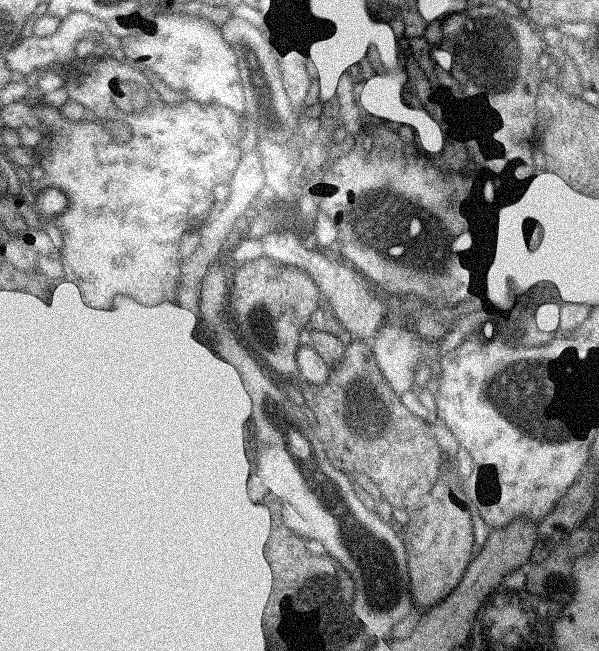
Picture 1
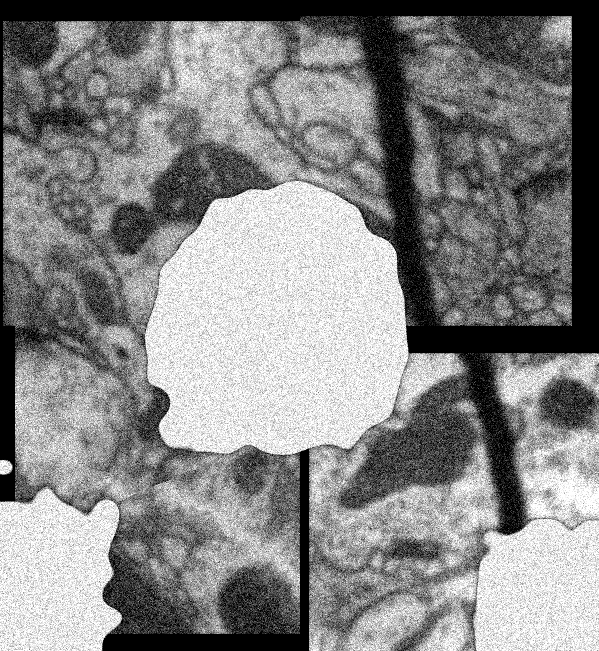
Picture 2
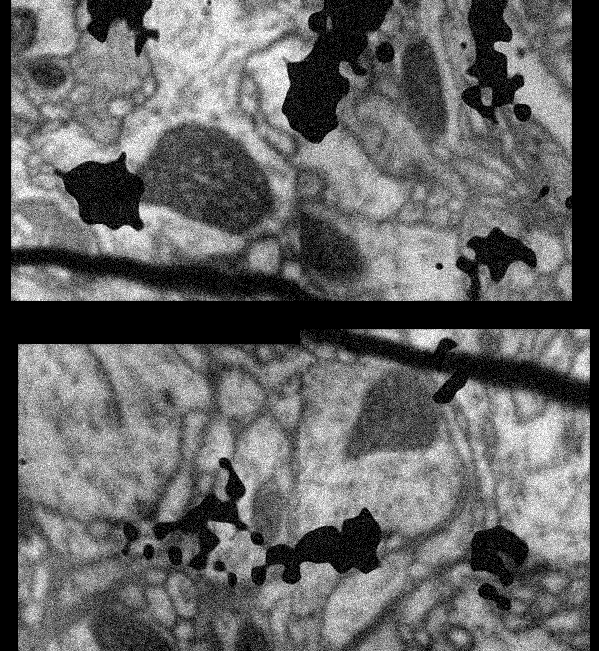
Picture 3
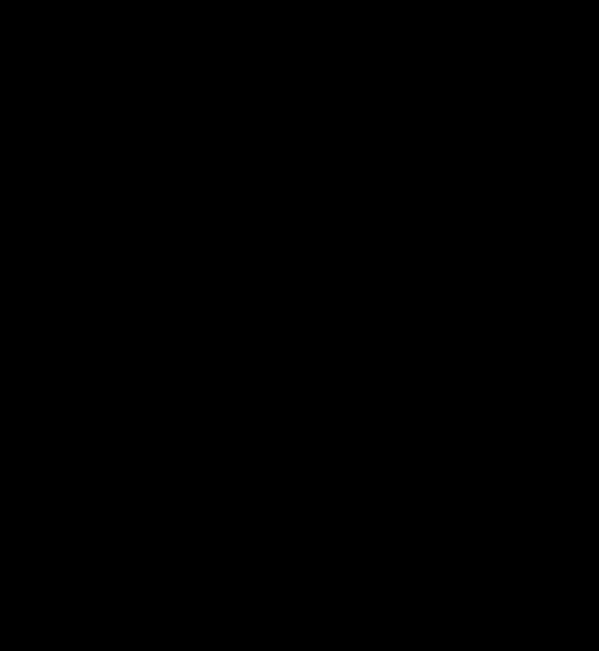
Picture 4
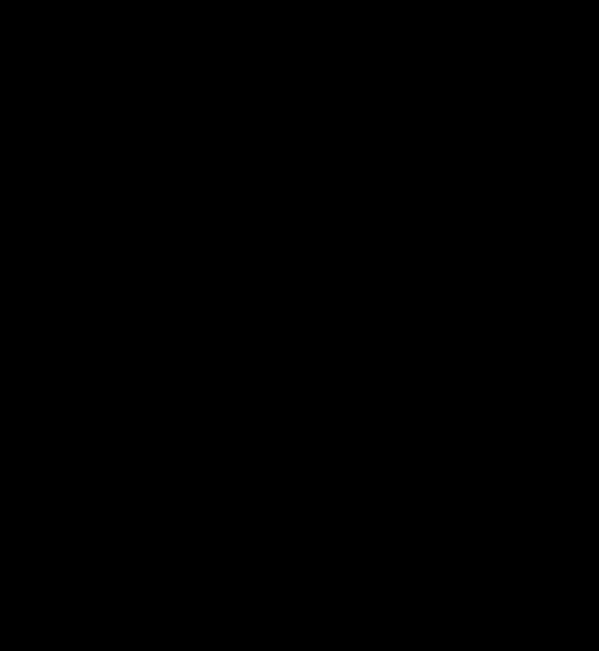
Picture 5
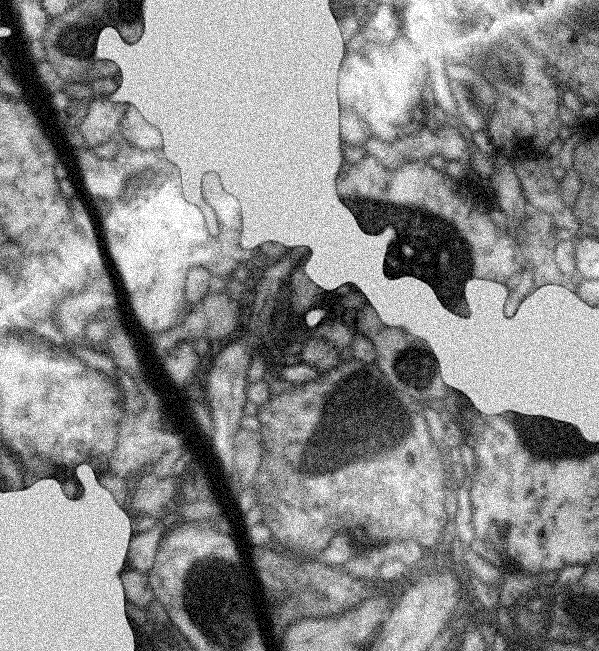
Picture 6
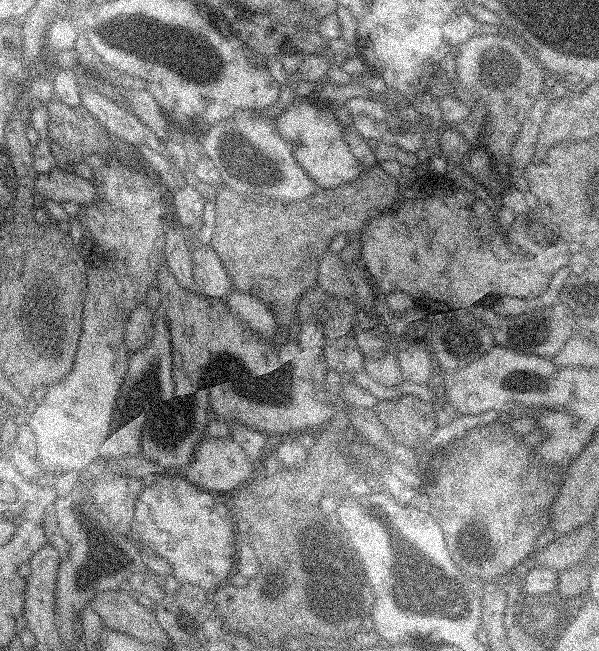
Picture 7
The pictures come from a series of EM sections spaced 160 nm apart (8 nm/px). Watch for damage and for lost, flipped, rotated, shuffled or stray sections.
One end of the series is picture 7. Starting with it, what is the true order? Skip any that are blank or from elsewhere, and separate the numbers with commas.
7, 1, 6, 2, 3

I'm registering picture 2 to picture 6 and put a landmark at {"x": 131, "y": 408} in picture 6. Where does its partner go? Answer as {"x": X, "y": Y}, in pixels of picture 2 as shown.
{"x": 111, "y": 415}

